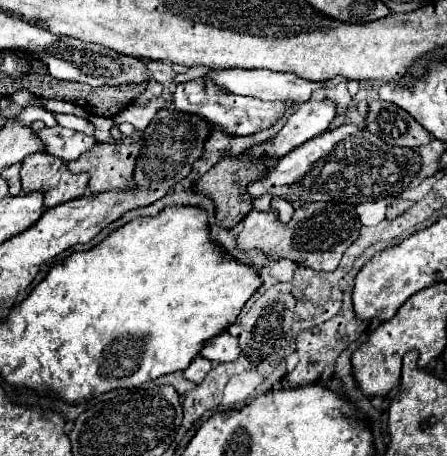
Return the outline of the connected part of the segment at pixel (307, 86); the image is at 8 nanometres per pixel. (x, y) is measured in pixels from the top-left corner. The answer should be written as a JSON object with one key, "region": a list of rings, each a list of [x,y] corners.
{"region":[[[229,69],[229,71],[209,71],[205,75],[207,81],[213,81],[217,87],[227,89],[233,95],[249,95],[263,101],[293,101],[293,103],[305,103],[309,101],[311,93],[319,87],[325,87],[325,83],[313,83],[297,77],[295,73],[279,73],[269,69]]]}

